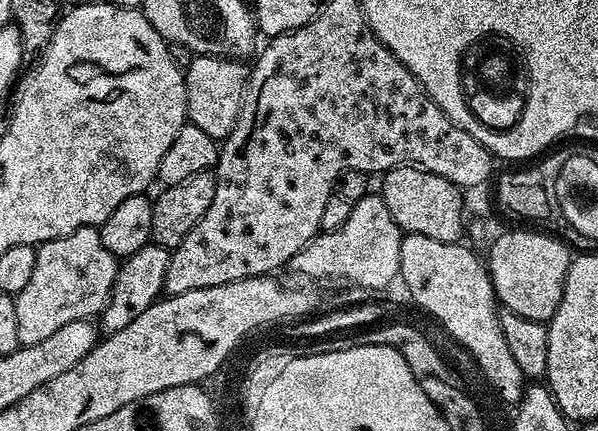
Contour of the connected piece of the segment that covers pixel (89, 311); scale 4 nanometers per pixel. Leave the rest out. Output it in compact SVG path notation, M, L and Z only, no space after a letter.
M88 225L79 227L79 231L71 231L71 235L63 235L59 239L51 239L47 243L36 246L35 272L27 287L16 294L17 314L19 315L19 339L22 345L34 345L47 339L53 332L59 331L67 323L87 321L96 318L109 304L109 296L115 283L119 259L103 247L100 228Z

